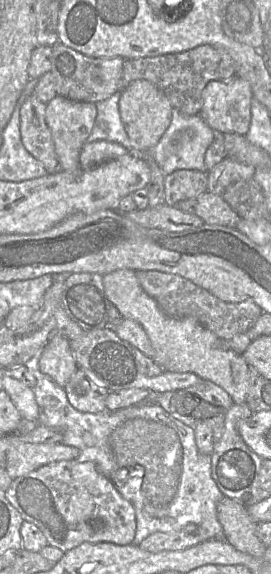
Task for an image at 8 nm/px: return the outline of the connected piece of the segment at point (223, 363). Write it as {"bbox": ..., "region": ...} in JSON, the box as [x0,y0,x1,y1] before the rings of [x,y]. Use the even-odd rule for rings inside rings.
{"bbox":[103,269,249,404],"region":[[[119,269],[103,276],[104,290],[121,318],[138,322],[155,351],[153,361],[164,371],[193,373],[225,390],[234,404],[245,404],[249,387],[249,370],[245,359],[227,349],[224,342],[193,317],[172,318],[163,313],[157,302],[141,287],[136,272]]]}

